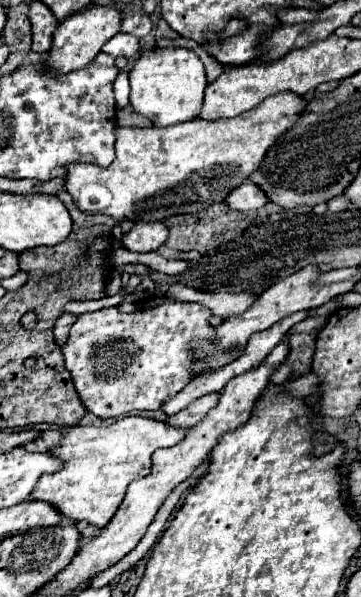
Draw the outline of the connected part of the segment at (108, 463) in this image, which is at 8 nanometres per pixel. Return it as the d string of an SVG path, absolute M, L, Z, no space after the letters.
M128 416L112 426L64 428L62 440L50 448L50 454L60 458L64 466L54 474L42 474L36 490L32 490L32 498L28 500L48 502L62 516L74 522L86 520L88 524L104 528L124 500L128 484L148 474L154 450L176 442L180 442L180 430L172 430L164 422L142 416Z

